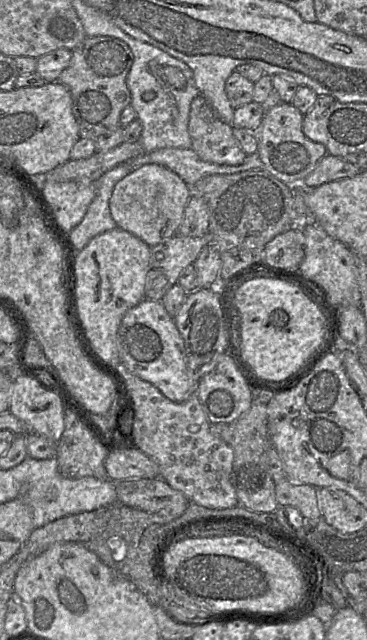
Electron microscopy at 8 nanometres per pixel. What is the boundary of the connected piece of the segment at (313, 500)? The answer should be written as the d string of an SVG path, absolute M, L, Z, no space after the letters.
M287 479L275 483L275 496L279 506L297 508L305 519L318 519L321 511L317 489L311 485L293 485Z

